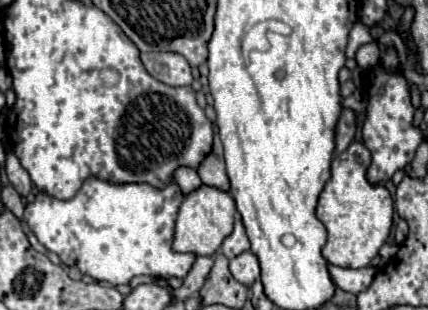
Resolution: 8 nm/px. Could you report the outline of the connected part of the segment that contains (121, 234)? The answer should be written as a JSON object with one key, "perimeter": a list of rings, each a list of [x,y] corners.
{"perimeter":[[[89,177],[79,189],[79,193],[67,201],[39,193],[33,203],[27,203],[25,221],[41,245],[45,245],[51,253],[55,253],[65,265],[77,267],[83,275],[91,275],[95,281],[123,285],[137,275],[159,275],[159,277],[183,279],[187,271],[191,269],[195,255],[171,251],[175,217],[177,217],[177,209],[181,201],[183,201],[183,193],[179,191],[177,183],[167,185],[163,191],[155,191],[153,187],[113,185],[113,183]]]}

